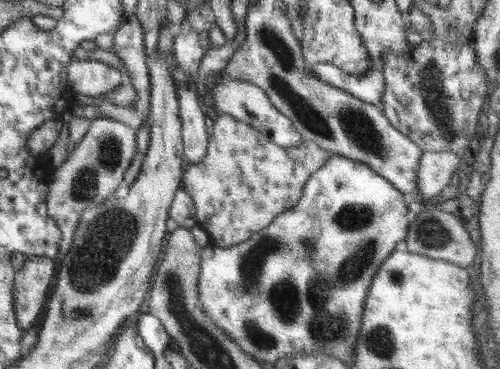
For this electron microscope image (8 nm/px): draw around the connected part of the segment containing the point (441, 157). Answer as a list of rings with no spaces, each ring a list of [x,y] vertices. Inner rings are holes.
[[[451,150],[423,151],[417,170],[417,185],[423,202],[437,197],[446,187],[461,165],[462,155]]]

